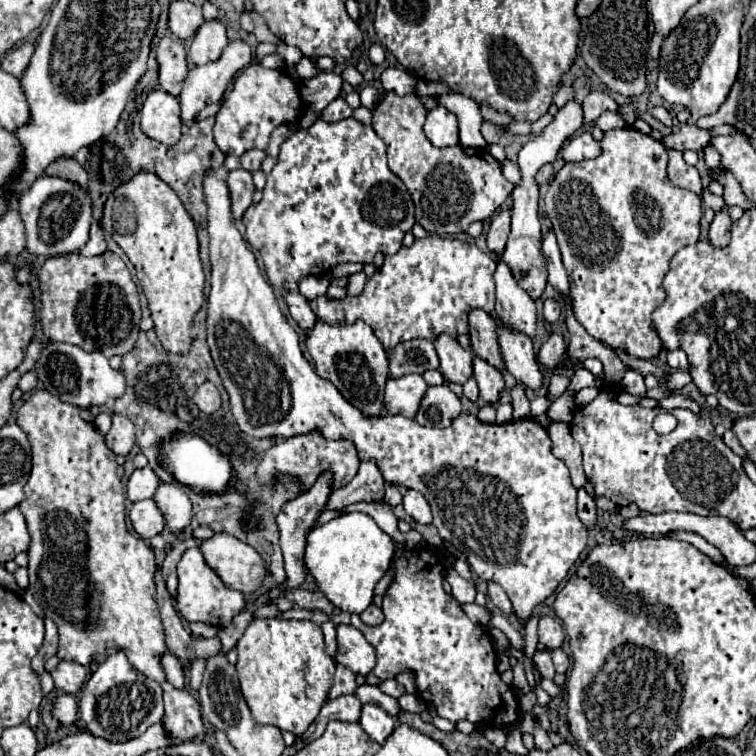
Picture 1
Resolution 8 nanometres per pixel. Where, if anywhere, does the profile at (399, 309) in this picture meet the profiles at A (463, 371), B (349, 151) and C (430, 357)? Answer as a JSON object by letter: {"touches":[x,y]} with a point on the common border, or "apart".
{"A":{"touches":[446,334]},"B":{"touches":[395,252]},"C":{"touches":[411,339]}}

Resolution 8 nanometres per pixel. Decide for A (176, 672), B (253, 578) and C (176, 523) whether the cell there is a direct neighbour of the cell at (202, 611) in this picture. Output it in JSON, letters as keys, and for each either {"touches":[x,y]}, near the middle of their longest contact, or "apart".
{"A":"apart","B":{"touches":[218,575]},"C":"apart"}

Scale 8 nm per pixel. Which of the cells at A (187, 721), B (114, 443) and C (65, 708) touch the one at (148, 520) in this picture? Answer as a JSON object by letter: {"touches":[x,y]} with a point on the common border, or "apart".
{"A":{"touches":[134,532]},"B":"apart","C":"apart"}

